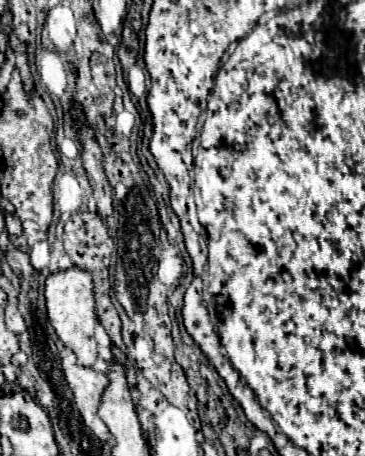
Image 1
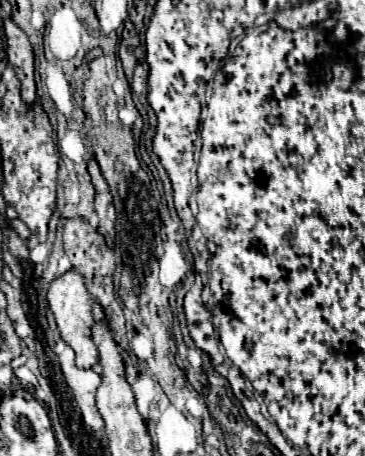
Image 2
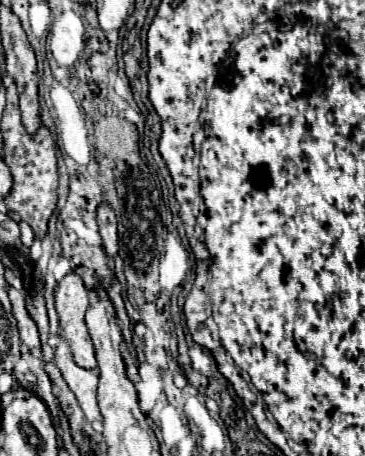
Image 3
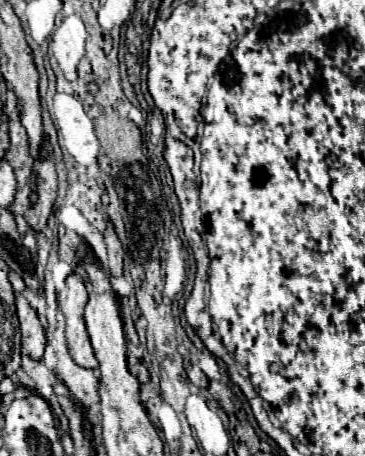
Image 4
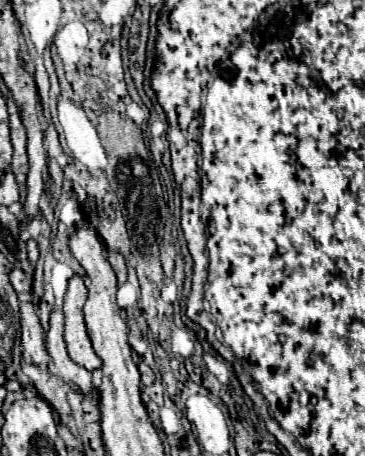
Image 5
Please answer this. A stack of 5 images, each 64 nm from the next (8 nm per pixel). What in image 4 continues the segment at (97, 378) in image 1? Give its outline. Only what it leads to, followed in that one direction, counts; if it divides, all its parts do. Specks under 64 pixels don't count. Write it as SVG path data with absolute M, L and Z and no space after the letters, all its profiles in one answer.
M58 322L50 346L54 348L56 354L56 370L62 378L62 382L70 388L74 398L78 398L84 408L90 408L94 402L98 402L98 380L94 378L94 372L88 368L78 366L66 348L66 338L64 338L64 324Z

